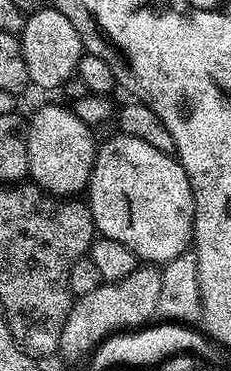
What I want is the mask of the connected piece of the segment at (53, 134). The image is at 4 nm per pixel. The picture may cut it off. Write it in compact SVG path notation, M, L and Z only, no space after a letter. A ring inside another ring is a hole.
M69 105L42 106L26 127L29 177L35 186L60 198L78 196L90 185L90 173L94 171L96 153L95 131L76 116Z

